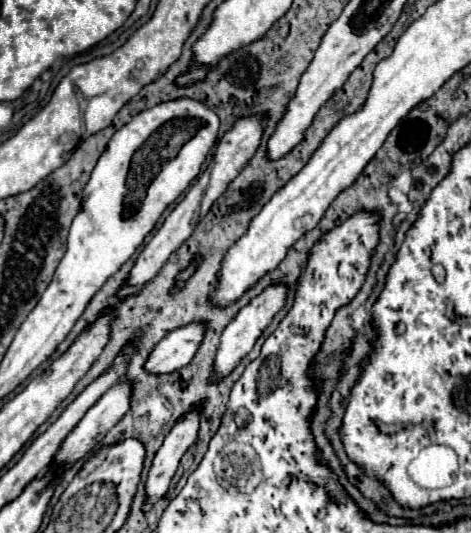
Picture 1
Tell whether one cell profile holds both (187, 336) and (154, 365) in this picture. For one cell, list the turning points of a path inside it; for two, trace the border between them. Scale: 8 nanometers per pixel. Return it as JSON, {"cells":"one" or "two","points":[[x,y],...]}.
{"cells":"one","points":[[178,338]]}

